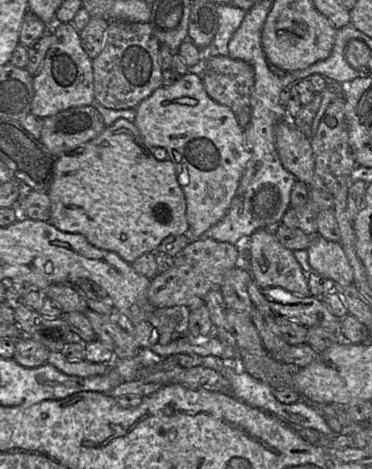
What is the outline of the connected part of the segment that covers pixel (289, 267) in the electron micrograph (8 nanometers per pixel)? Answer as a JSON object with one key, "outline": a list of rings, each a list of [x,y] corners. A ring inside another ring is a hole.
{"outline":[[[260,229],[243,241],[249,253],[249,271],[252,279],[263,290],[269,287],[279,287],[296,294],[298,297],[310,295],[308,275],[296,260],[293,251],[283,246],[276,238],[273,230]]]}

